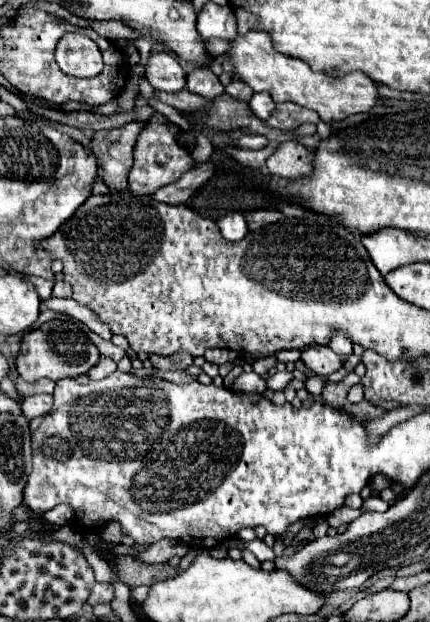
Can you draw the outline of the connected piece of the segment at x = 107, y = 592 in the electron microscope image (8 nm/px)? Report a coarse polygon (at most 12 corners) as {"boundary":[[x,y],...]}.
{"boundary":[[98,584],[90,592],[88,604],[112,602],[114,586]]}

